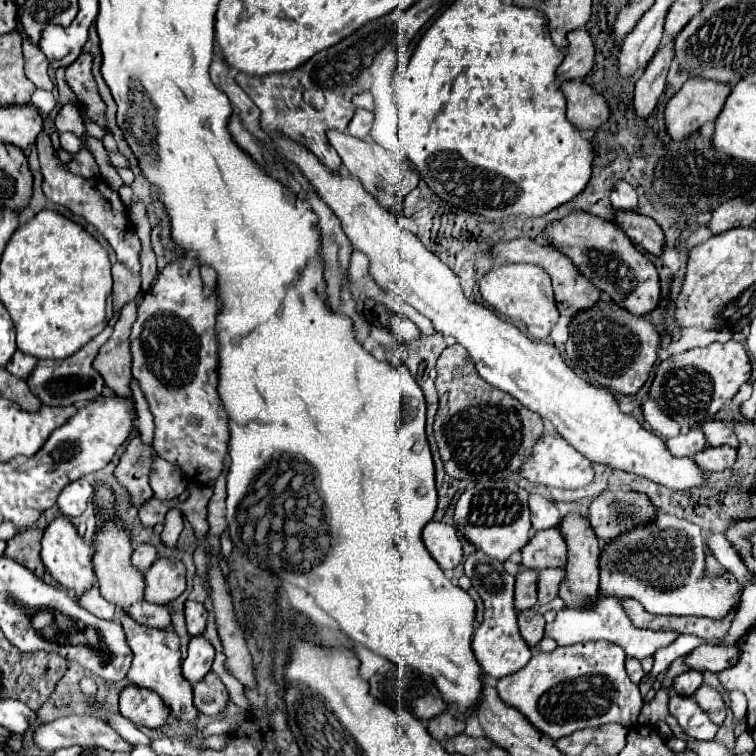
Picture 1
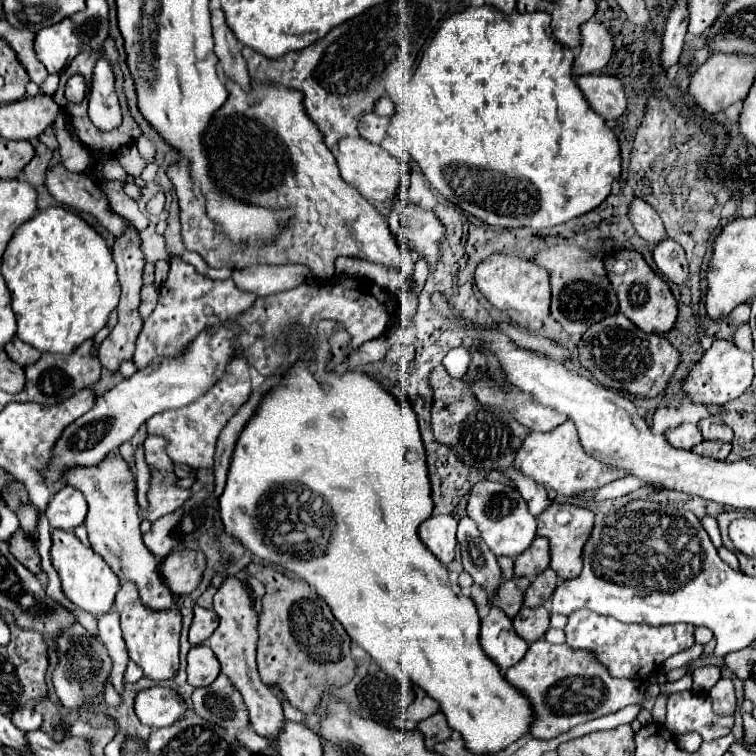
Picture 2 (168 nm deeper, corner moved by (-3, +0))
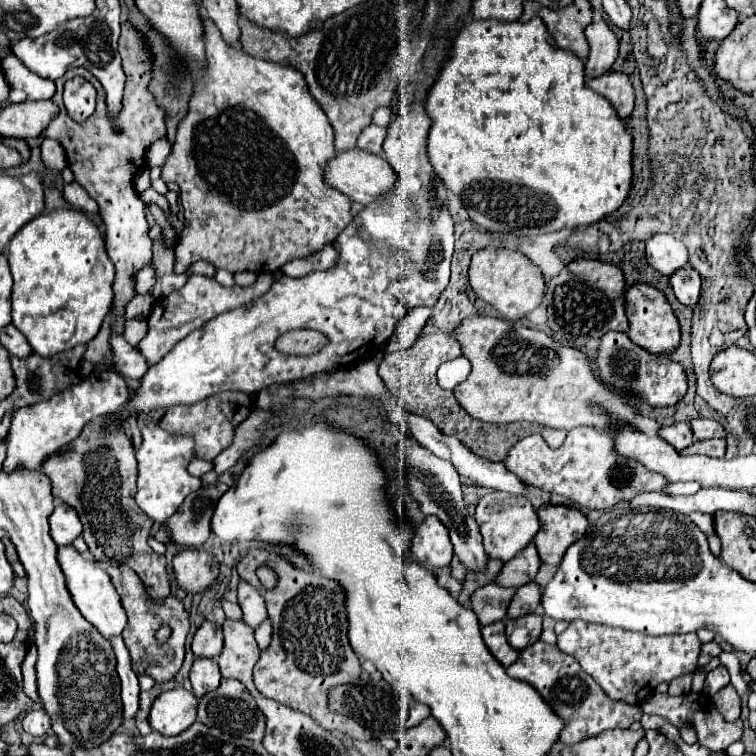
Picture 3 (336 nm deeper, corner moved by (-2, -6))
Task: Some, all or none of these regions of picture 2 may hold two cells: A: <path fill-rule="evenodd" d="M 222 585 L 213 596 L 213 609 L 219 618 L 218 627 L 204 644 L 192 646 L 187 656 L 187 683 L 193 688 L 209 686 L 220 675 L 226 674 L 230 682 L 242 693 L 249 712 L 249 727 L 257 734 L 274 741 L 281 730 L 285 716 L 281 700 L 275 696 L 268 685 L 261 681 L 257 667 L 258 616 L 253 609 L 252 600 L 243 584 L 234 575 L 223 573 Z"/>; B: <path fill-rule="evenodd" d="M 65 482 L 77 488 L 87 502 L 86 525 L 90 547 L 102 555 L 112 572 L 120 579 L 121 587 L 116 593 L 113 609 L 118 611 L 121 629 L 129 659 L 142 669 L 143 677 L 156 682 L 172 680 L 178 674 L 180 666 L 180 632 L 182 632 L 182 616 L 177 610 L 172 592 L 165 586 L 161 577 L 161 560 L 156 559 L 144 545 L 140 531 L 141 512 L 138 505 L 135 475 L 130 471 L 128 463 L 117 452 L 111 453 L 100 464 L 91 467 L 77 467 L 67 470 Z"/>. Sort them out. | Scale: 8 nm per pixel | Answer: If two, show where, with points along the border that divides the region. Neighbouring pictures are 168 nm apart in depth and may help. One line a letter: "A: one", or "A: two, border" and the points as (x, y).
A: two, border (204, 643), (211, 649), (221, 672)
B: two, border (121, 585), (124, 582), (131, 581), (136, 586), (139, 600), (151, 609), (175, 608)

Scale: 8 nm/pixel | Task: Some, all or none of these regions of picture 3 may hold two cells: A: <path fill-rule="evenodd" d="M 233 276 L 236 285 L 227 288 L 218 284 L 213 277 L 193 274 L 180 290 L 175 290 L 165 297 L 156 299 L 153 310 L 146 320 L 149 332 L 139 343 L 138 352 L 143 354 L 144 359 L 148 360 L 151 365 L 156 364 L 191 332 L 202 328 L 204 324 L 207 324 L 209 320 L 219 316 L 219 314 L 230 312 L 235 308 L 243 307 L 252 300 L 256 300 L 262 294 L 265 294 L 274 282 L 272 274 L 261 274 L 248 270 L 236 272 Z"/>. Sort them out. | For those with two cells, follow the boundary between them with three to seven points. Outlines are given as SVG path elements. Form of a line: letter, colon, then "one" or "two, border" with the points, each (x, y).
A: two, border (259, 273), (252, 284), (246, 287), (235, 285)

